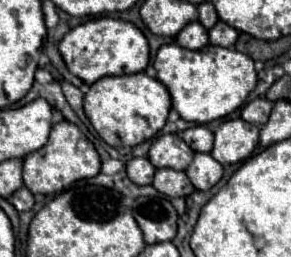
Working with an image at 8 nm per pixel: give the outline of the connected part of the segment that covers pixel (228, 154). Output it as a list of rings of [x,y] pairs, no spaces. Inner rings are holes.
[[[231,119],[215,131],[215,145],[211,155],[221,165],[233,165],[247,159],[259,143],[259,125],[243,119]]]

